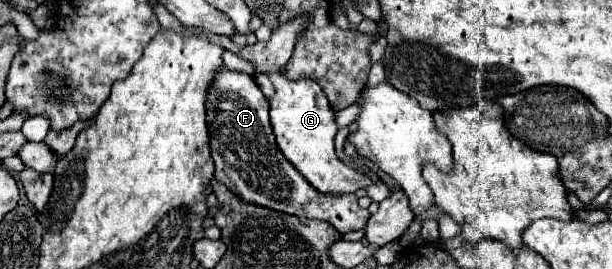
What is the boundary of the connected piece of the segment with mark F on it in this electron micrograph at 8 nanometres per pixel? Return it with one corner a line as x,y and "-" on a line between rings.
222,67
208,89
206,123
210,135
210,151
216,165
214,179
224,183
234,195
246,203
264,205
280,213
308,217
330,223
340,235
362,229
368,223
368,209
358,207
356,195
322,195
310,187
310,183
288,163
276,145
270,119
270,103
262,95
254,77
240,71

